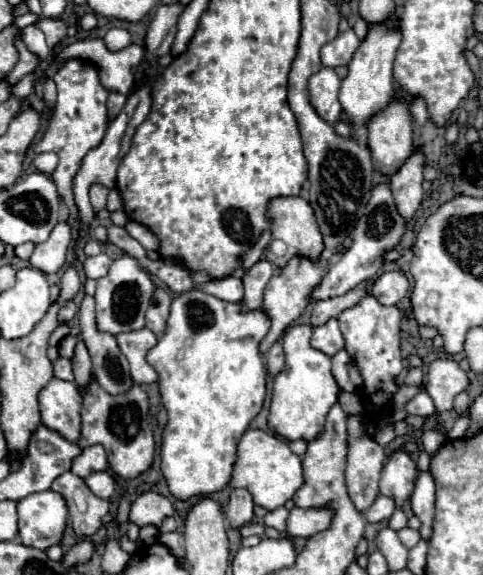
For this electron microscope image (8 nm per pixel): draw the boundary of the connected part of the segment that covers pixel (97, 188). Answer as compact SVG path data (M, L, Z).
M93 184L93 186L91 186L89 198L91 198L91 206L95 208L95 212L99 212L99 210L105 208L107 194L109 194L109 188L105 188L103 184Z

